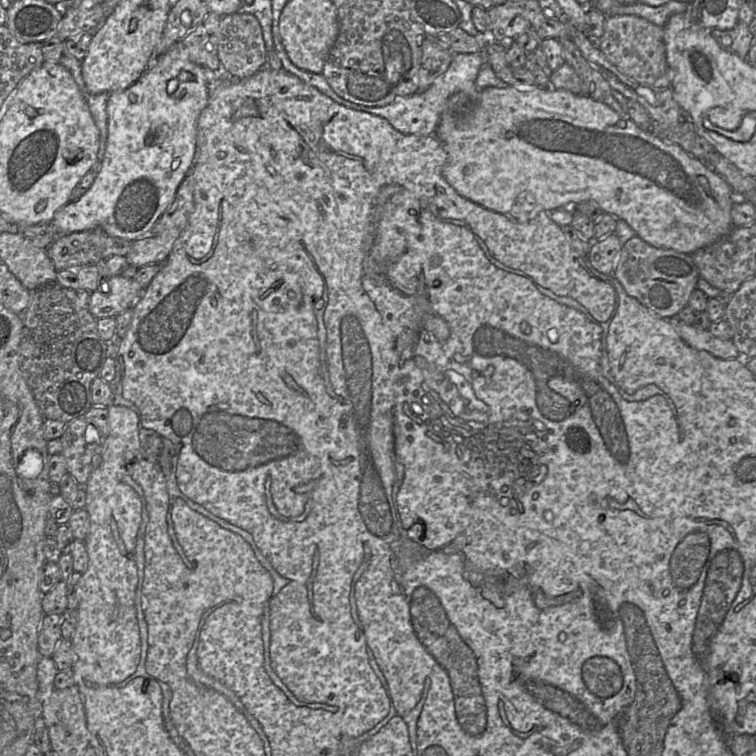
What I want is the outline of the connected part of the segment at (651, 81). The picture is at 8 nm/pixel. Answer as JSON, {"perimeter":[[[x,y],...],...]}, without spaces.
{"perimeter":[[[635,15],[607,16],[604,33],[595,43],[604,56],[629,78],[656,88],[671,87],[672,72],[666,60],[663,27]]]}

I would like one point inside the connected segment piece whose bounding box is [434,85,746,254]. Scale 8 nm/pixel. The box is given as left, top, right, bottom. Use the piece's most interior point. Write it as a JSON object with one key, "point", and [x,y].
{"point":[563,148]}

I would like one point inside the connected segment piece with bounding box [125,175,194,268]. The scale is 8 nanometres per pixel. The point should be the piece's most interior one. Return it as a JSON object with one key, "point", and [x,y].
{"point":[154,247]}

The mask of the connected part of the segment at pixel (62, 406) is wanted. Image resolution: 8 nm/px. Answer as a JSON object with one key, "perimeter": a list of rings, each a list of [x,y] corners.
{"perimeter":[[[51,283],[31,291],[30,303],[23,313],[23,336],[20,343],[20,368],[45,419],[65,424],[82,417],[91,403],[91,383],[99,377],[107,357],[107,342],[97,331],[97,319],[89,311],[90,292]]]}

